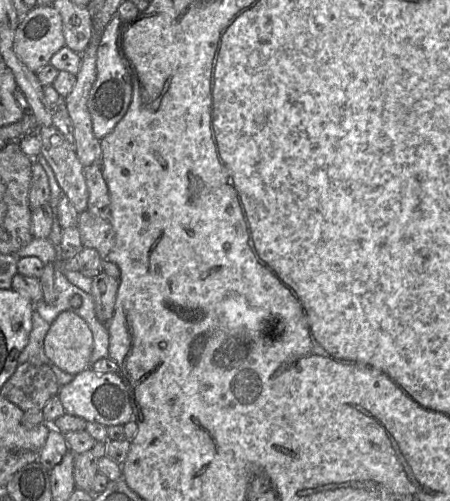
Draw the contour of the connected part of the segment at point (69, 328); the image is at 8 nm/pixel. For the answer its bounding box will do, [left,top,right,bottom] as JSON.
[44,311,93,375]

